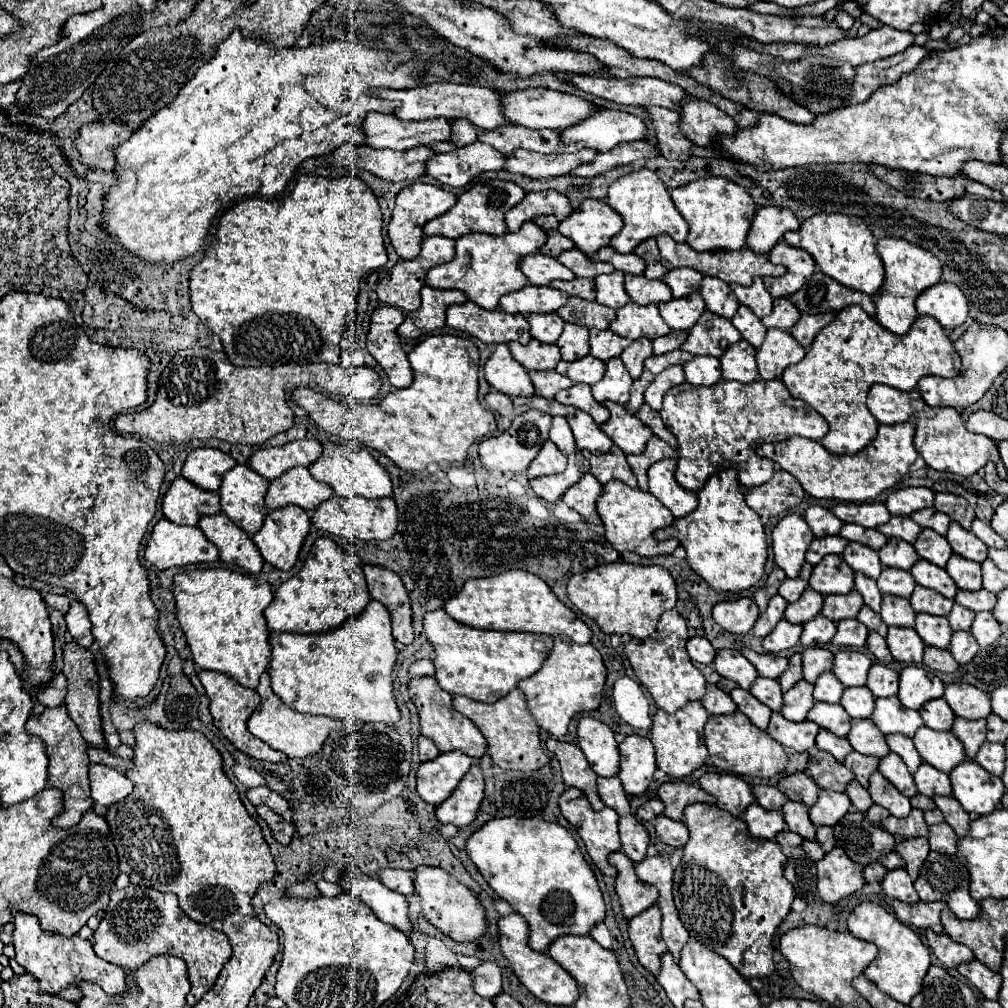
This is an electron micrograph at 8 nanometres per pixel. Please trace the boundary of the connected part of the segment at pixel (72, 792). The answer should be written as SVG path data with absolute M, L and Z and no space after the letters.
M61 704L61 706L55 706L55 708L45 708L45 712L39 714L39 716L31 716L27 720L27 732L39 734L39 738L45 740L47 756L49 756L49 784L63 792L65 812L55 818L55 826L59 826L59 828L75 826L81 820L81 814L85 810L93 808L93 800L89 796L87 744L85 744L85 740L79 732L77 724L69 718L67 708Z

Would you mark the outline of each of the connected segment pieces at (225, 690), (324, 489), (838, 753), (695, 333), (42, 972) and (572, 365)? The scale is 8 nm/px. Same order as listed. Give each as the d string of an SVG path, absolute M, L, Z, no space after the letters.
M201 670L199 672L199 678L201 678L201 684L205 686L205 692L209 696L209 710L213 714L213 720L215 720L215 726L223 732L225 738L229 738L235 748L239 748L241 752L245 752L247 756L251 758L257 758L257 760L267 760L267 762L285 762L287 756L279 750L273 750L271 746L267 746L265 742L261 742L259 738L255 738L249 730L247 730L247 720L249 716L255 712L255 708L259 706L261 702L261 696L257 690L249 690L249 688L243 688L241 684L237 684L235 680L231 680L229 676L221 674L221 672L209 672L209 670Z
M295 466L269 484L265 504L271 510L283 508L287 504L295 504L305 510L315 510L321 502L329 500L331 496L333 488L329 484L315 480L309 474L307 466Z
M821 728L819 734L817 734L817 748L833 754L835 760L839 760L839 762L843 762L845 756L853 750L847 738L839 738L839 736L835 736L833 732L823 730L823 728Z
M705 312L699 318L699 324L689 330L687 340L681 344L681 350L691 354L709 354L719 358L727 346L739 342L741 336L731 320L721 318L713 312Z
M13 912L13 948L17 952L15 960L35 978L39 978L41 990L47 994L57 994L61 988L75 986L79 980L97 982L107 994L119 994L125 990L125 970L111 962L101 960L89 940L83 940L79 934L63 936L63 934L49 934L41 930L37 916L25 912Z
M591 354L579 358L579 360L573 360L573 362L559 362L557 368L555 368L559 374L571 378L575 384L577 382L583 382L583 384L595 384L603 378L605 374L605 362L593 358Z

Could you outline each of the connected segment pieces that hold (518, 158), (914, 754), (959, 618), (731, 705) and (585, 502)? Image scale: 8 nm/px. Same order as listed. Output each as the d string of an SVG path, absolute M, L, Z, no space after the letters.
M583 148L573 154L539 154L539 152L513 152L507 156L505 170L529 178L551 178L571 174L579 164L595 160L599 152L593 148Z
M891 734L891 736L887 736L887 744L889 744L891 752L899 754L899 756L905 760L905 764L907 764L909 772L911 772L911 774L915 774L915 772L917 772L917 768L919 768L919 764L921 764L923 760L921 760L919 752L915 750L913 740L911 740L911 738L907 738L907 736L903 736L903 734Z
M955 602L953 610L949 612L947 618L949 618L949 624L951 624L953 630L969 630L973 616L975 616L975 612L971 612L971 610L967 610L967 608L963 608L961 604Z
M707 684L707 694L701 702L709 714L731 714L737 710L737 704L731 700L731 696L715 684Z
M585 474L581 476L581 480L577 484L573 484L565 494L563 494L563 502L577 510L589 524L601 524L599 512L597 512L597 498L601 494L601 484L595 480L593 474Z

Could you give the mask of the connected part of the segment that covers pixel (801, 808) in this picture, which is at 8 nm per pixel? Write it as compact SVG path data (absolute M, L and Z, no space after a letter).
M789 800L781 810L783 810L783 816L785 816L787 828L791 832L797 832L805 840L815 840L815 826L809 820L809 812L807 812L805 804Z

